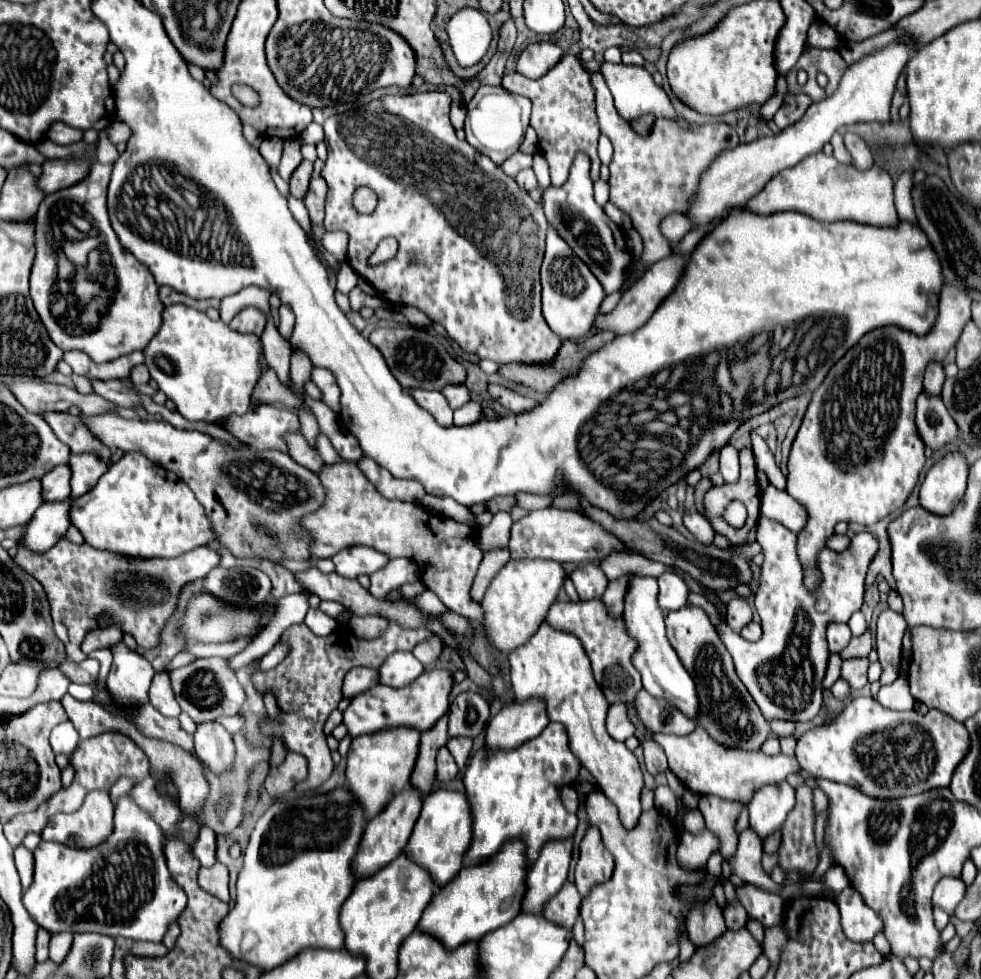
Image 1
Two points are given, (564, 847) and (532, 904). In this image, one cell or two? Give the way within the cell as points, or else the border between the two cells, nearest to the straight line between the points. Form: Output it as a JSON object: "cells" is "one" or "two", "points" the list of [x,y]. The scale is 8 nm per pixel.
{"cells":"one","points":[[540,864]]}

